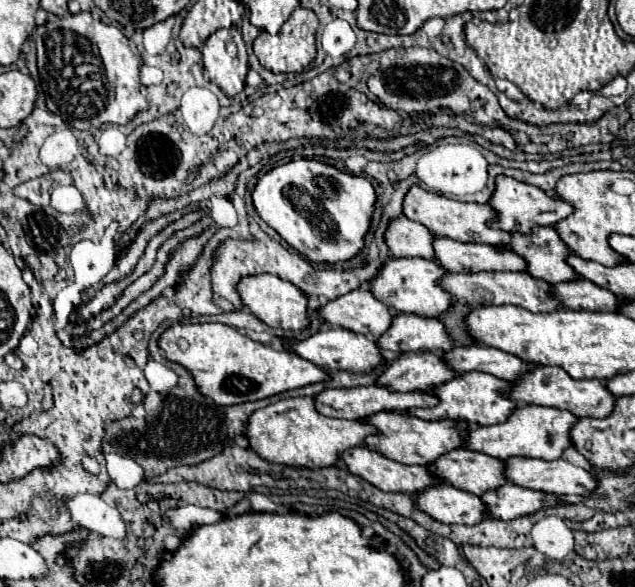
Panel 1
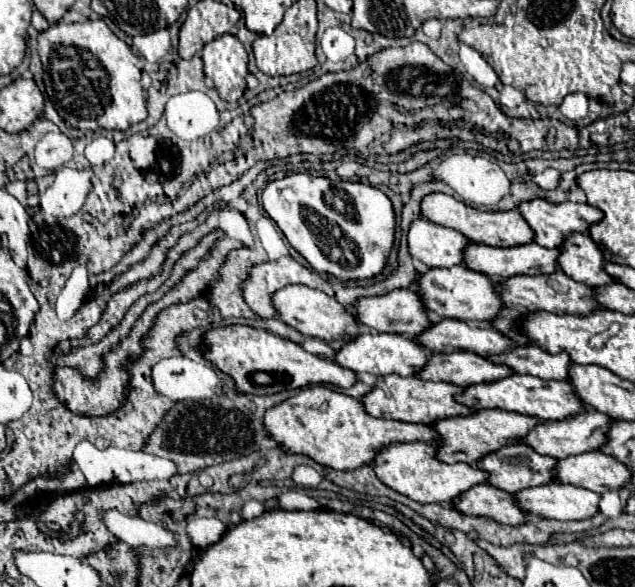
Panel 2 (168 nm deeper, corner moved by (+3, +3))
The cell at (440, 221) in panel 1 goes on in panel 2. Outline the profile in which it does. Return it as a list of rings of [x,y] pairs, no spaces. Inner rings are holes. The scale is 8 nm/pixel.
[[[434,192],[422,198],[420,204],[422,216],[434,224],[440,226],[448,226],[454,228],[456,232],[464,234],[468,240],[476,242],[476,244],[486,244],[486,246],[520,246],[520,244],[528,244],[532,242],[532,230],[526,224],[526,220],[520,216],[518,210],[504,210],[504,212],[482,212],[476,210],[472,206],[466,206],[464,202],[442,194],[442,192]]]

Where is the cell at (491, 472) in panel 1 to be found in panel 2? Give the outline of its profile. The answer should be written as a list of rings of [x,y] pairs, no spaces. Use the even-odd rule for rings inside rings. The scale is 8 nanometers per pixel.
[[[508,444],[496,450],[496,454],[488,454],[488,458],[476,466],[484,466],[484,470],[492,474],[486,484],[514,494],[530,486],[550,484],[554,478],[554,464],[554,458],[542,456],[528,446]]]

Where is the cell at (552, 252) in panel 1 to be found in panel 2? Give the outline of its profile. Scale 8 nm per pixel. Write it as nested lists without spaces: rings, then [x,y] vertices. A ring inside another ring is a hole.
[[[572,234],[560,246],[558,268],[586,286],[604,286],[614,278],[604,272],[604,256],[588,234]]]

